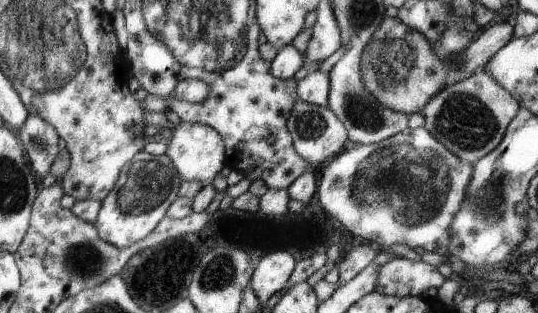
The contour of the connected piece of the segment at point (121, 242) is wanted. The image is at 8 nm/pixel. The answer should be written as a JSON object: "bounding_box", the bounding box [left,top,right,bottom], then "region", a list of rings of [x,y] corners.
{"bounding_box":[94,155,182,248],"region":[[[167,155],[138,156],[121,168],[113,190],[103,200],[94,222],[98,237],[119,248],[127,248],[151,234],[178,197],[182,178]]]}

